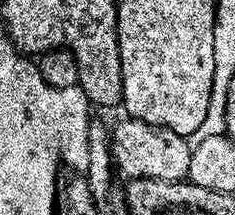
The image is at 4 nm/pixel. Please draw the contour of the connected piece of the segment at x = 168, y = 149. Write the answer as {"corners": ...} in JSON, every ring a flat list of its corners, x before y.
{"corners":[[122,117,122,122,112,123,109,132,109,148,113,154,113,165,125,173,126,179,150,178,179,182,189,177,191,164,191,143,183,134,176,134,167,128,147,124,138,118]]}

